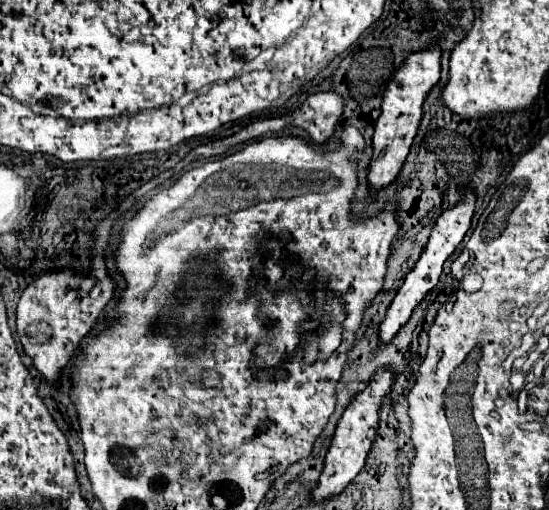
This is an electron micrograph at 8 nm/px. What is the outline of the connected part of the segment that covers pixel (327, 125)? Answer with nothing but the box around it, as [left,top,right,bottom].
[293,91,345,143]

